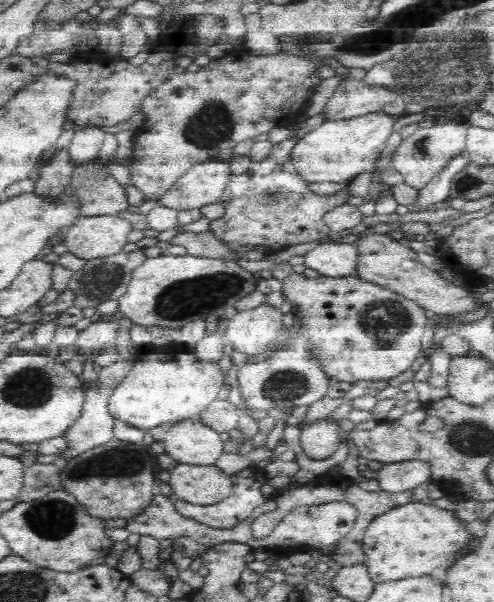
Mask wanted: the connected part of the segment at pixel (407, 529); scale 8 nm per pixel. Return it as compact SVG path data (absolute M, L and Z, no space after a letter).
M411 501L391 507L370 520L367 526L361 543L365 554L363 564L375 583L429 575L451 551L459 551L469 543L467 531L449 511L426 501Z

